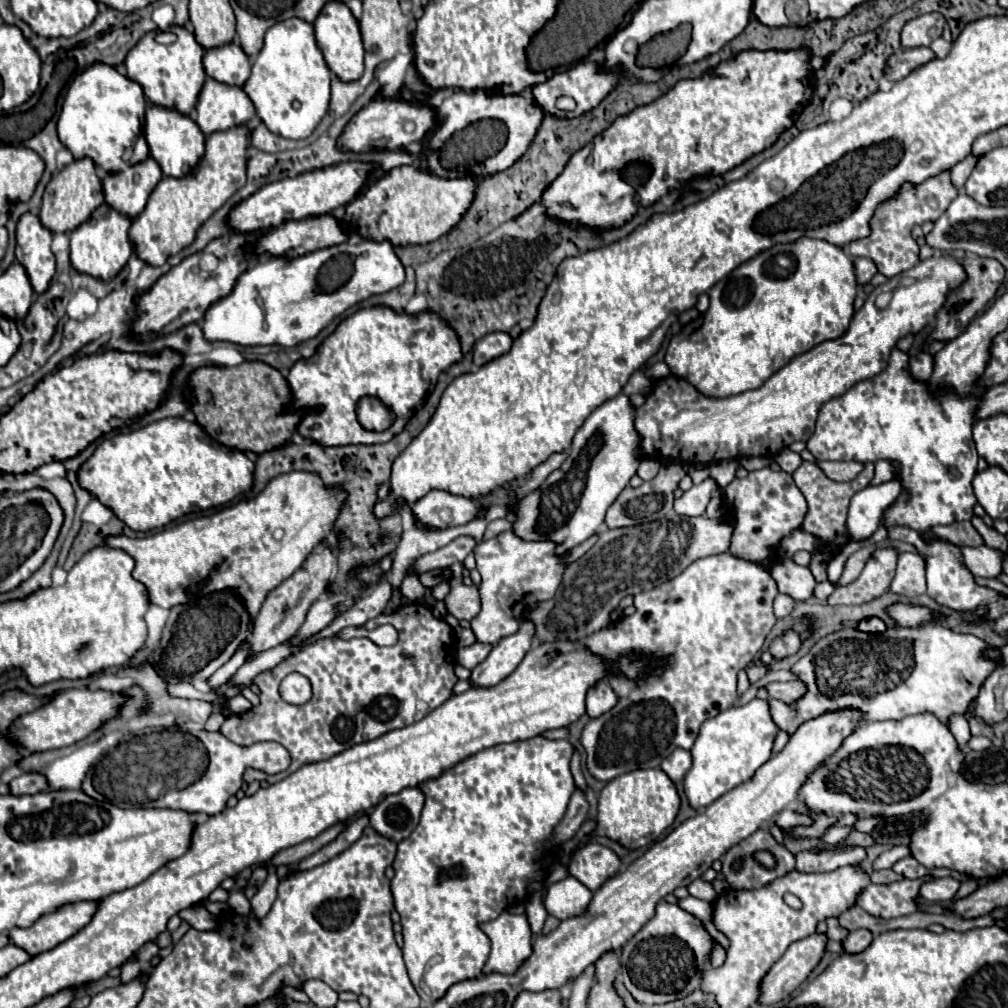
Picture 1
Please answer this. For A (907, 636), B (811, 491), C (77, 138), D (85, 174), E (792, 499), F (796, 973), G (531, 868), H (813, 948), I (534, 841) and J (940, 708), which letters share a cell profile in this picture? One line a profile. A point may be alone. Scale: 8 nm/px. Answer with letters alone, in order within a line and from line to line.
A J
B
C
D
E
F H
G I

